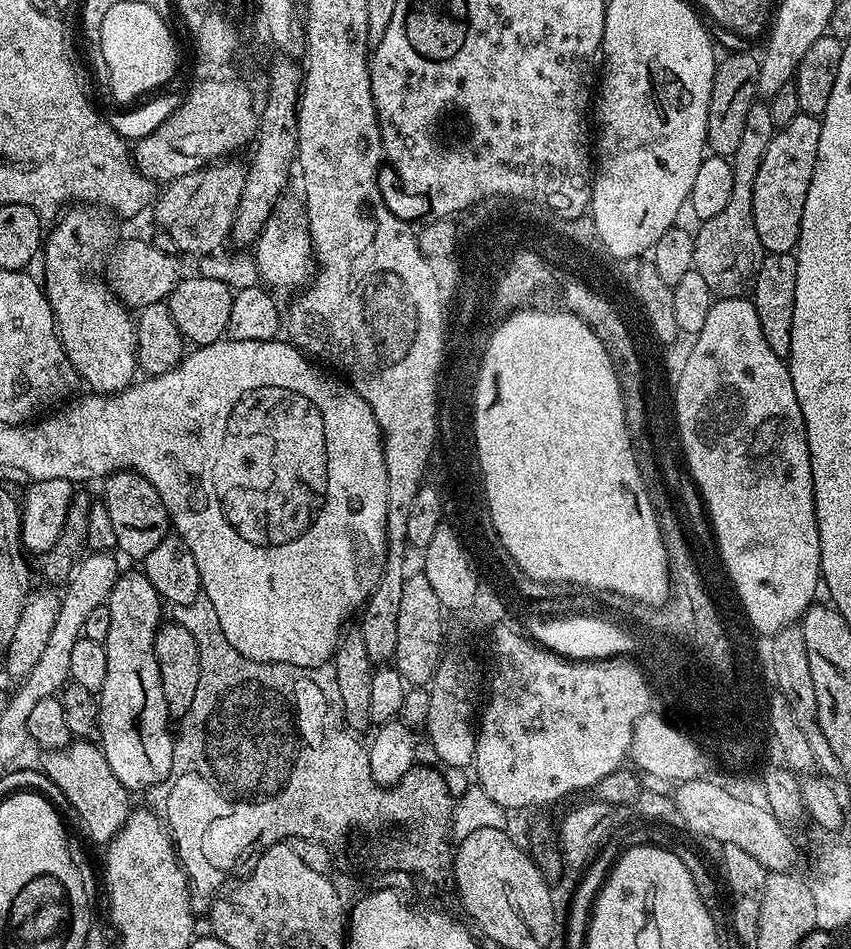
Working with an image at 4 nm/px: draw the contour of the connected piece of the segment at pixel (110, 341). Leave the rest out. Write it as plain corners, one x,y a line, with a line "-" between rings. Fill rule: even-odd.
80,204
69,207
53,223
57,224
53,226
49,236
47,233
42,244
42,261
44,260
42,287
56,319
56,333
59,334
62,346
66,350
66,358
70,358
70,362
76,368
77,377
83,383
85,380
92,387
89,389
96,394
120,392
138,376
137,321
133,313
117,298
116,293
108,287
107,279
103,275
96,276
99,268
101,271
106,253
114,244
112,239
116,236
116,228
112,225
111,219
113,220
113,217
99,206

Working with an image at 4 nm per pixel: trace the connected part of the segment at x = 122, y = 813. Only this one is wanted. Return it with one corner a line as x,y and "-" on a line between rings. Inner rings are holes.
76,738
65,748
52,750
56,756
48,761
48,777
53,780
55,786
58,786
58,789
62,790
69,800
70,808
78,810
79,827
84,828
85,834
94,843
100,846
107,845
108,841
118,834
118,830
122,830
128,817
129,789
124,788
122,782
118,782
114,770
110,770
110,762
106,762
106,754
99,743
88,738

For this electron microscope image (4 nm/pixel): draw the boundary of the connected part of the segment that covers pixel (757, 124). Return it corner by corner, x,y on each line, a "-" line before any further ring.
757,102
750,106
738,150
734,150
730,158
734,170
734,191
730,193
721,212
714,214
714,218
703,221
699,225
700,229
695,229
692,267
698,274
702,274
702,278
706,278
706,286
710,286
713,297
743,297
755,284
760,263
764,261
766,253
758,238
758,230
754,227
754,178
758,178
762,154
766,154
766,146
770,146
777,127
774,118
770,118
767,103

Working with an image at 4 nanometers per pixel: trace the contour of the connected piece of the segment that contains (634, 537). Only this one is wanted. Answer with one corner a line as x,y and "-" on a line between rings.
521,307
506,315
505,322
497,326
492,348
486,350
484,373
478,374
475,380
479,397
476,400
476,420
471,425
476,437
476,457
479,460
479,478
483,481
483,495
502,546
510,552
512,558
531,568
534,574
551,579
583,579
586,582
595,582
599,587
621,588
633,596
647,599
650,603
663,605
668,594
668,560
662,534
659,533
654,506
647,496
642,475
638,472
638,465
631,452
623,416
623,398
617,389
615,372
609,367
604,349
599,349
593,338
593,332
585,330
576,321
576,315
569,311
563,316
557,316
554,310

